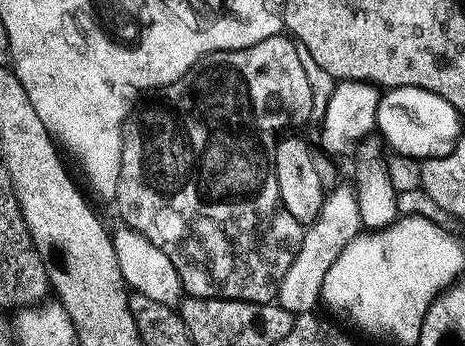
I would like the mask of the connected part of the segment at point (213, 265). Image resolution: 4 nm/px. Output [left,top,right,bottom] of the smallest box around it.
[113,36,317,304]

